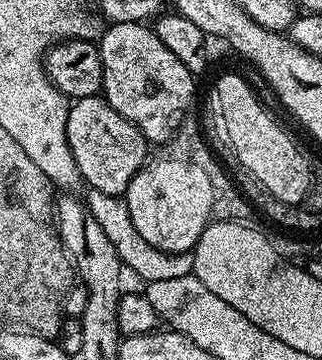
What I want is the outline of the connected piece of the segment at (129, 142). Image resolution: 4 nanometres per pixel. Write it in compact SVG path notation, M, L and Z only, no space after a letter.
M79 97L66 110L66 139L76 159L78 176L90 189L99 189L110 196L125 194L133 176L147 160L148 142L120 111L106 102L105 97Z

